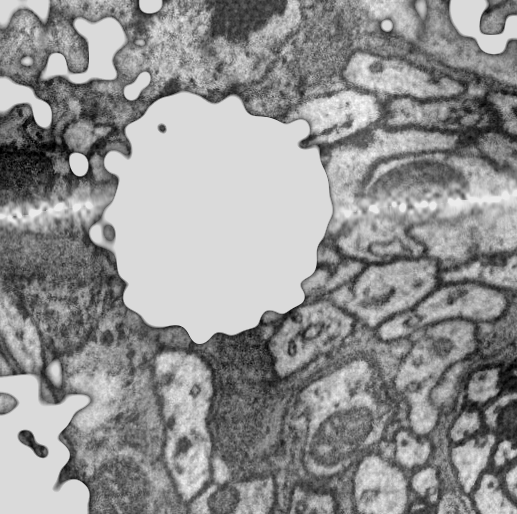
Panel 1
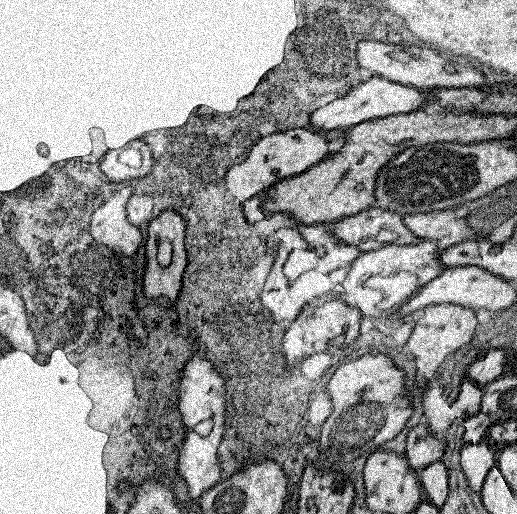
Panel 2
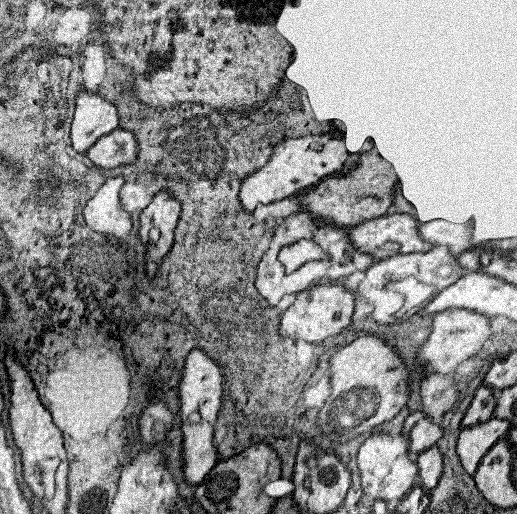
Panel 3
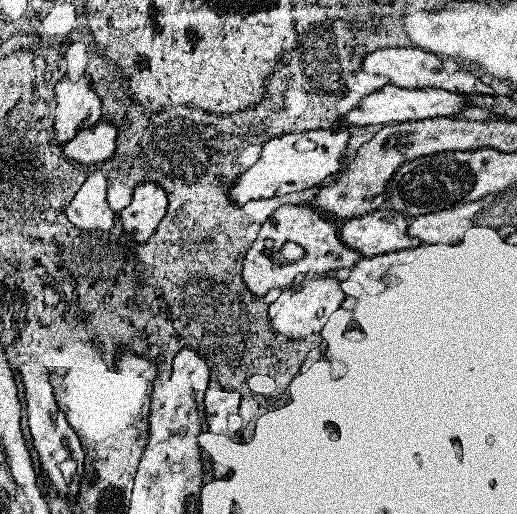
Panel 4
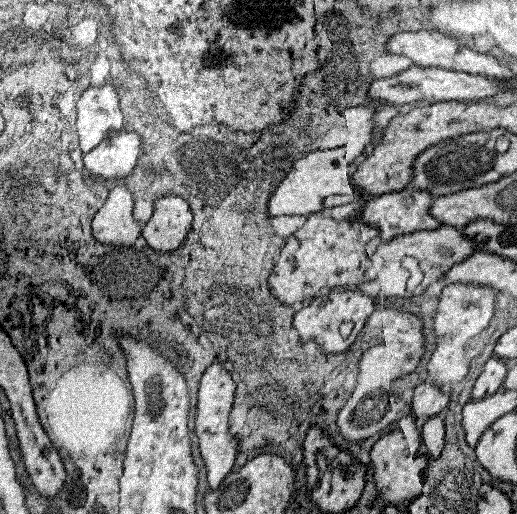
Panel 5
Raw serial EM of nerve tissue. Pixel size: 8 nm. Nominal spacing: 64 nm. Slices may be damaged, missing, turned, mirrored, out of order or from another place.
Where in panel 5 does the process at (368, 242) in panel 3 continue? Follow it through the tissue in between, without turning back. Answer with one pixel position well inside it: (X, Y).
(396, 214)

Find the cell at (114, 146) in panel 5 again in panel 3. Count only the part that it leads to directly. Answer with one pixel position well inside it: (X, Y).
(105, 154)

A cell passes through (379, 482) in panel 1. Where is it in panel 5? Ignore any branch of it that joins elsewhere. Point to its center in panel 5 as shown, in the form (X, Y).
(401, 475)

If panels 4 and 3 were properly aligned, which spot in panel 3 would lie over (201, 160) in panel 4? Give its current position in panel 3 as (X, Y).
(219, 161)

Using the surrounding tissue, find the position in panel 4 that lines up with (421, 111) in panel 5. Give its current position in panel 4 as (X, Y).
(407, 128)

